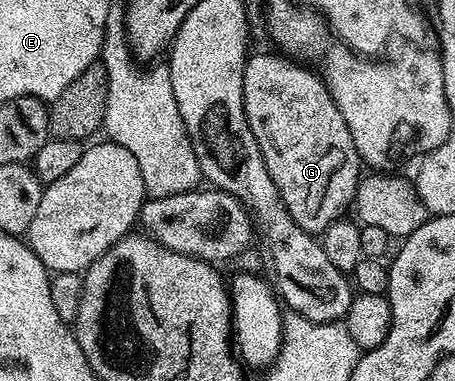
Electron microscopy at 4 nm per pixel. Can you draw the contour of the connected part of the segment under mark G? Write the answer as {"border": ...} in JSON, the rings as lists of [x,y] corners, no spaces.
{"border":[[[284,54],[253,55],[243,69],[243,109],[283,205],[304,231],[324,233],[354,206],[363,164],[325,82]]]}

